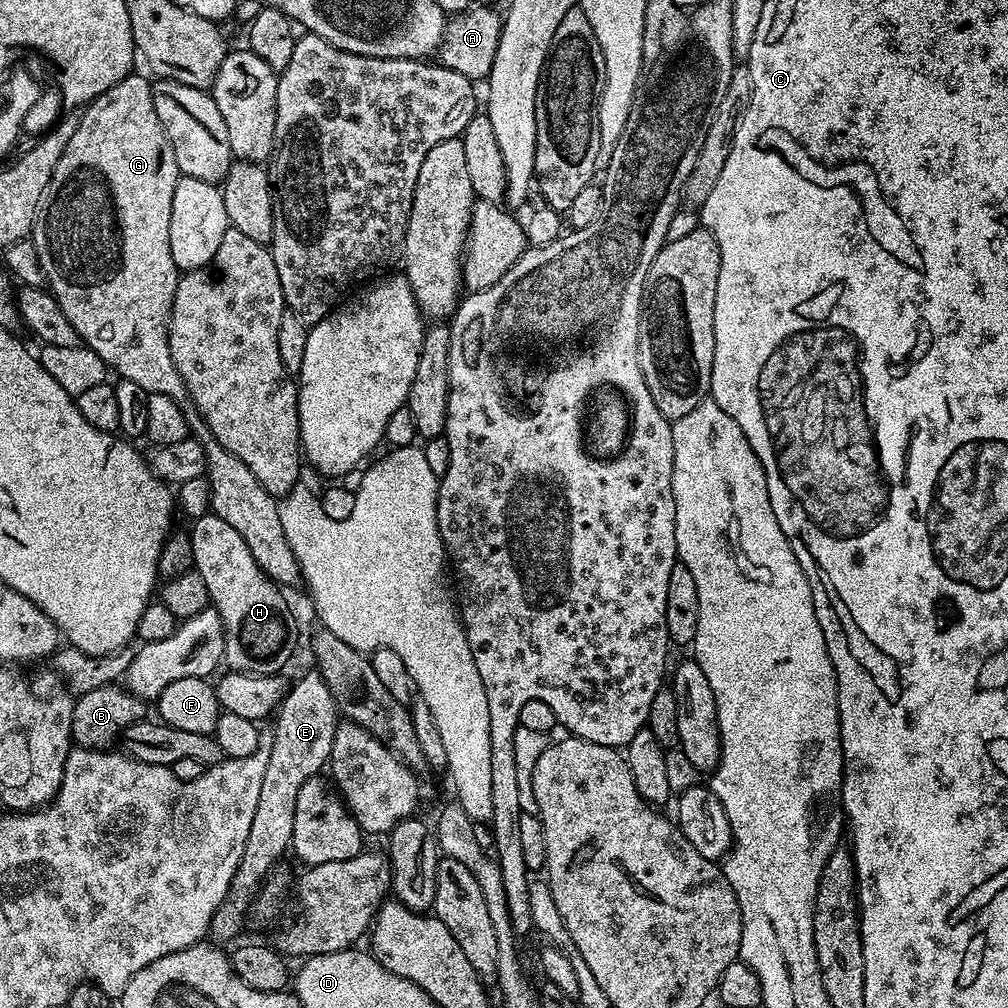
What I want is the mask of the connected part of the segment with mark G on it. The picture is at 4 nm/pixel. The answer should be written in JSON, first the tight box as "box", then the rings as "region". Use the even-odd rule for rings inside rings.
{"box":[30,74,188,402],"region":[[[130,74],[122,78],[110,90],[102,93],[97,100],[83,109],[78,130],[74,130],[62,158],[58,158],[58,166],[54,166],[54,174],[40,195],[40,204],[36,208],[36,217],[32,223],[30,239],[38,250],[38,262],[44,271],[47,291],[58,302],[62,314],[70,318],[70,326],[78,330],[84,347],[94,350],[98,358],[107,364],[117,377],[134,382],[142,386],[142,390],[149,394],[166,394],[168,398],[184,402],[188,400],[188,391],[182,382],[182,374],[178,374],[178,366],[174,366],[174,358],[170,354],[170,338],[168,337],[168,323],[172,317],[172,303],[176,287],[181,278],[181,271],[174,262],[174,254],[170,254],[170,214],[174,206],[174,190],[180,181],[178,162],[174,158],[174,146],[170,138],[166,138],[166,130],[162,122],[158,122],[158,110],[154,110],[152,84],[144,76]]]}

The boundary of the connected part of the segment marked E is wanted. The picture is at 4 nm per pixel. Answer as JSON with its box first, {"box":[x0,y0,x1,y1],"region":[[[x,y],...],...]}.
{"box":[208,670,338,942],"region":[[[309,670],[308,673],[305,674],[304,677],[301,678],[300,681],[297,682],[296,685],[289,687],[287,691],[285,691],[278,707],[274,712],[274,721],[276,720],[276,729],[270,732],[272,738],[272,745],[270,746],[270,762],[266,766],[266,775],[262,778],[262,791],[258,793],[258,807],[254,810],[254,818],[252,819],[250,825],[250,838],[246,838],[246,850],[242,850],[242,862],[238,862],[238,870],[234,870],[234,878],[230,882],[230,890],[226,894],[226,898],[222,902],[222,906],[218,906],[218,910],[214,910],[214,918],[210,922],[210,926],[208,927],[208,931],[210,933],[211,939],[216,942],[224,942],[220,940],[232,940],[235,941],[240,931],[244,928],[244,919],[247,918],[248,912],[250,916],[250,909],[255,905],[257,896],[260,895],[260,889],[264,886],[264,881],[268,879],[269,876],[273,875],[276,863],[279,862],[280,859],[284,856],[284,851],[287,853],[289,851],[290,845],[292,843],[292,835],[294,834],[294,806],[297,805],[297,797],[298,790],[301,789],[302,784],[306,782],[307,779],[310,779],[312,776],[320,776],[322,770],[320,767],[327,765],[329,763],[332,747],[334,746],[334,734],[336,733],[336,726],[338,723],[338,709],[336,703],[334,702],[334,698],[330,694],[330,690],[326,682],[322,679],[319,672],[315,670]]]}

